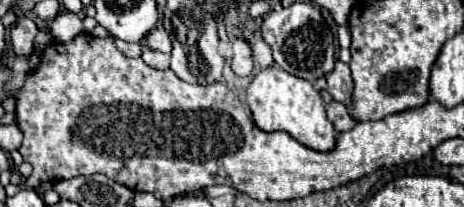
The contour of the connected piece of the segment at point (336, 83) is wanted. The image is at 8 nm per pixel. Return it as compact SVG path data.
M335 61L333 71L327 75L327 91L333 95L335 101L341 101L345 105L351 103L351 93L353 93L353 79L349 65Z

